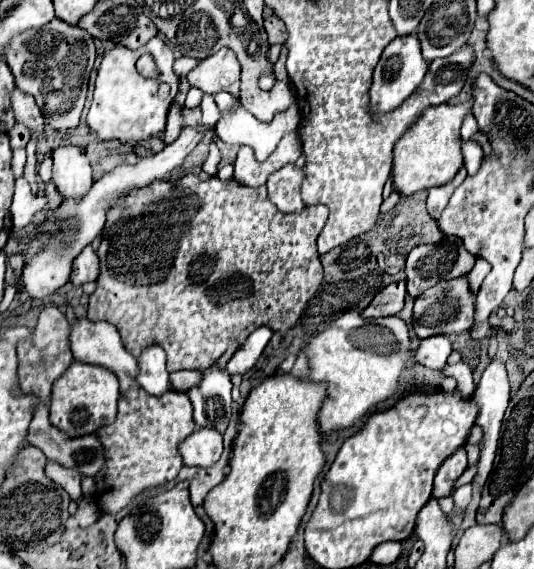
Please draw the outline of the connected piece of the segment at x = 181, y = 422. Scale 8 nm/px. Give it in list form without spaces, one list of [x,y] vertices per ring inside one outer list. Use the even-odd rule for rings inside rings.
[[[133,386],[127,396],[119,398],[119,414],[113,424],[97,430],[105,446],[105,468],[95,476],[95,502],[99,510],[109,510],[117,502],[117,512],[147,488],[165,486],[177,478],[183,466],[179,444],[195,430],[193,406],[185,392],[167,392],[161,398],[149,396],[141,386]]]

